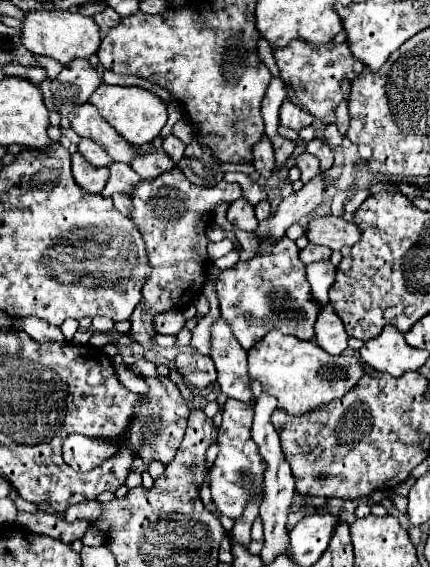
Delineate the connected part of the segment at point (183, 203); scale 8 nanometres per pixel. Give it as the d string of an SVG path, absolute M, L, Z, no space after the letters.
M178 166L160 174L152 180L142 180L134 186L132 194L132 222L140 230L148 258L152 264L152 274L142 286L142 300L130 316L132 328L130 336L140 342L152 342L158 334L154 328L154 318L162 312L176 308L186 308L192 304L206 284L206 264L208 264L208 244L206 236L208 224L214 220L214 212L220 204L230 204L242 196L238 184L218 182L216 186L196 186L188 182Z

